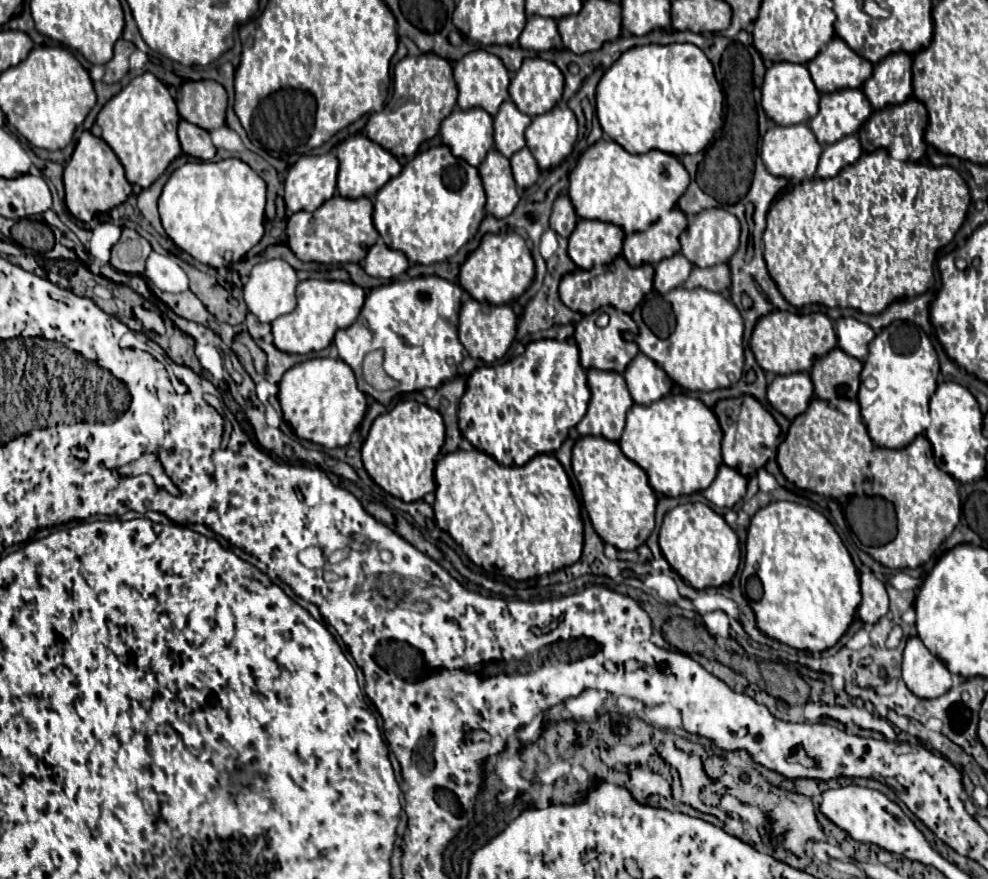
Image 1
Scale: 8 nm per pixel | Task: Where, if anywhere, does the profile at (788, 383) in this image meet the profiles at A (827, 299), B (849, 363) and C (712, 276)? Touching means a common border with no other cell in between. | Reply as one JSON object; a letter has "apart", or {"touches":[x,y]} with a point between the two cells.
{"A":"apart","B":{"touches":[812,383]},"C":"apart"}

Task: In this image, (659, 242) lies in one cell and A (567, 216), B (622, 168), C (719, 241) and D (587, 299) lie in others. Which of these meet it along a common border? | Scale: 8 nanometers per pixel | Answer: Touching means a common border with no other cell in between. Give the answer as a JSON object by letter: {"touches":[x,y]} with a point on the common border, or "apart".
{"A":"apart","B":{"touches":[652,222]},"C":{"touches":[680,235]},"D":{"touches":[631,264]}}

